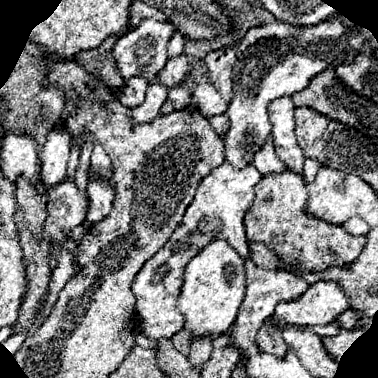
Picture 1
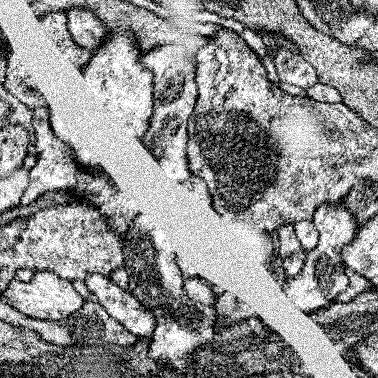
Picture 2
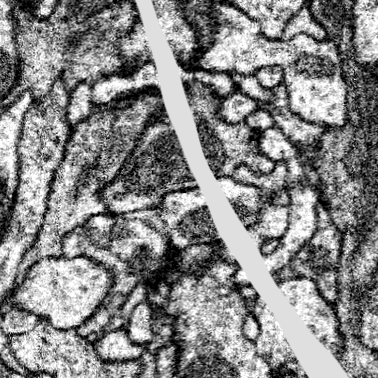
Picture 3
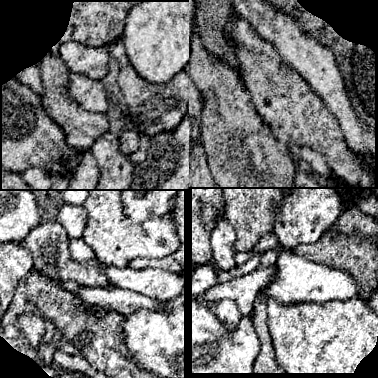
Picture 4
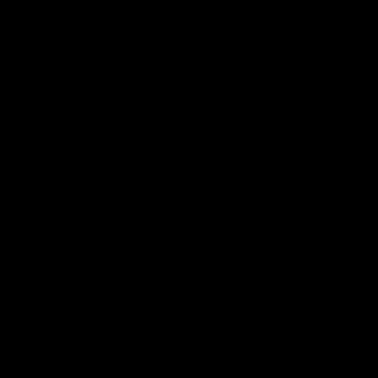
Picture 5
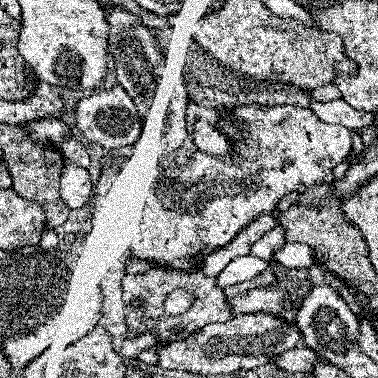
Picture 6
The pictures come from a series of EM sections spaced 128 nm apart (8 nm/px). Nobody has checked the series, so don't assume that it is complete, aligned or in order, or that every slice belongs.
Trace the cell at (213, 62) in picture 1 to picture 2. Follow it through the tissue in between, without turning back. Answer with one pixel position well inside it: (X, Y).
(195, 288)

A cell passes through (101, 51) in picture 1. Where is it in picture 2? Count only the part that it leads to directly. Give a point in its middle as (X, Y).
(369, 203)

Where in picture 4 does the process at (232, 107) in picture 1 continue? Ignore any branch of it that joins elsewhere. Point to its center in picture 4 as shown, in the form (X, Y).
(159, 182)

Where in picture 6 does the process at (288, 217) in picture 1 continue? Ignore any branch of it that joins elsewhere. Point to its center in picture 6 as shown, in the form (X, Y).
(1, 219)

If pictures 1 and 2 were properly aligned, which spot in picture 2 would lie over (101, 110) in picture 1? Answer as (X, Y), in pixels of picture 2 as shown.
(337, 171)

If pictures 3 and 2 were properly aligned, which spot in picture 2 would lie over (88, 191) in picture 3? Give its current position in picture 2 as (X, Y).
(218, 79)

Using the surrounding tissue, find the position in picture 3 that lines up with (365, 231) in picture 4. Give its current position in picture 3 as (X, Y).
(122, 11)

